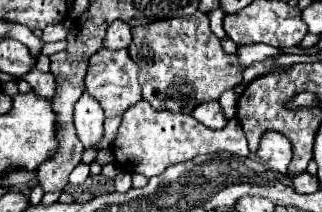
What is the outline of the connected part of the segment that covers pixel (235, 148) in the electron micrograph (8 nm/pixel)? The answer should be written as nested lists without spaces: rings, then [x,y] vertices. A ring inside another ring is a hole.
[[[145,99],[137,101],[125,111],[113,141],[113,155],[121,169],[127,173],[141,173],[145,177],[161,175],[167,167],[189,161],[197,155],[209,155],[219,151],[227,151],[241,157],[249,155],[247,139],[237,119],[231,119],[223,129],[209,129],[195,121],[191,115],[173,113],[167,109],[157,111]]]

